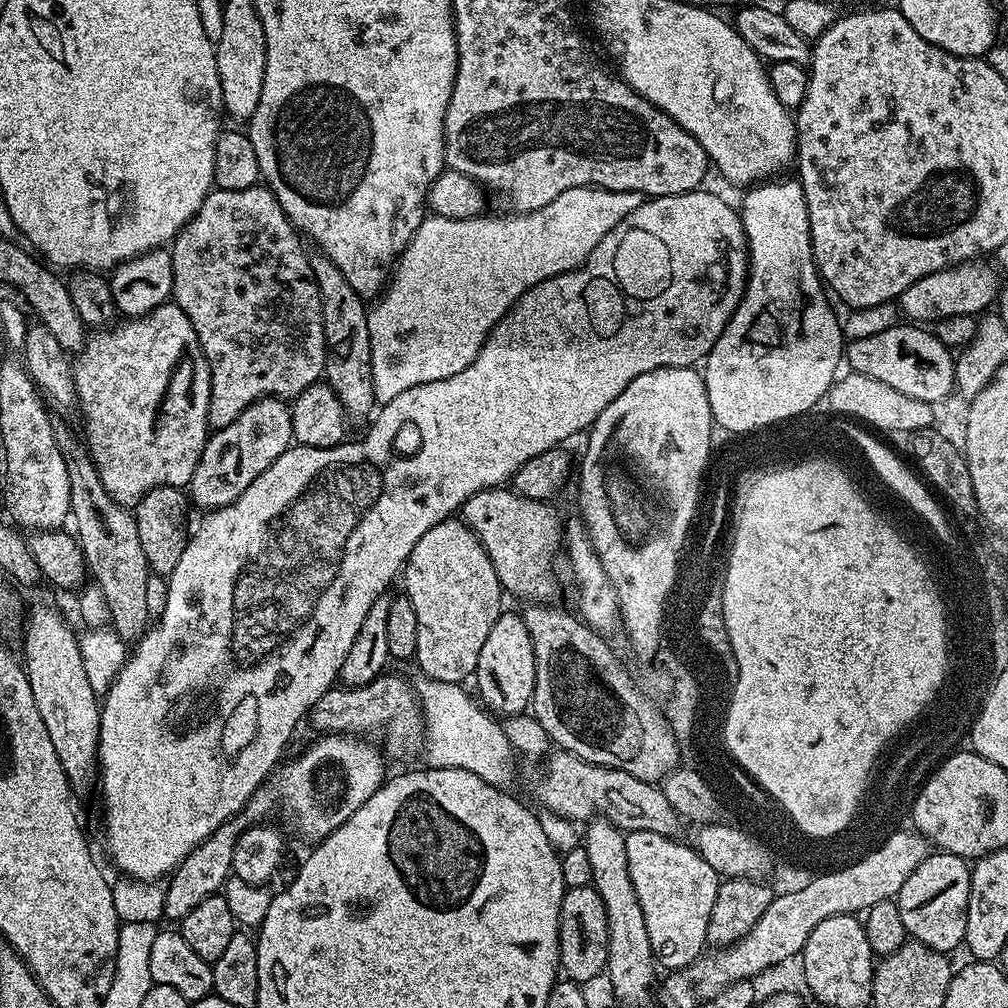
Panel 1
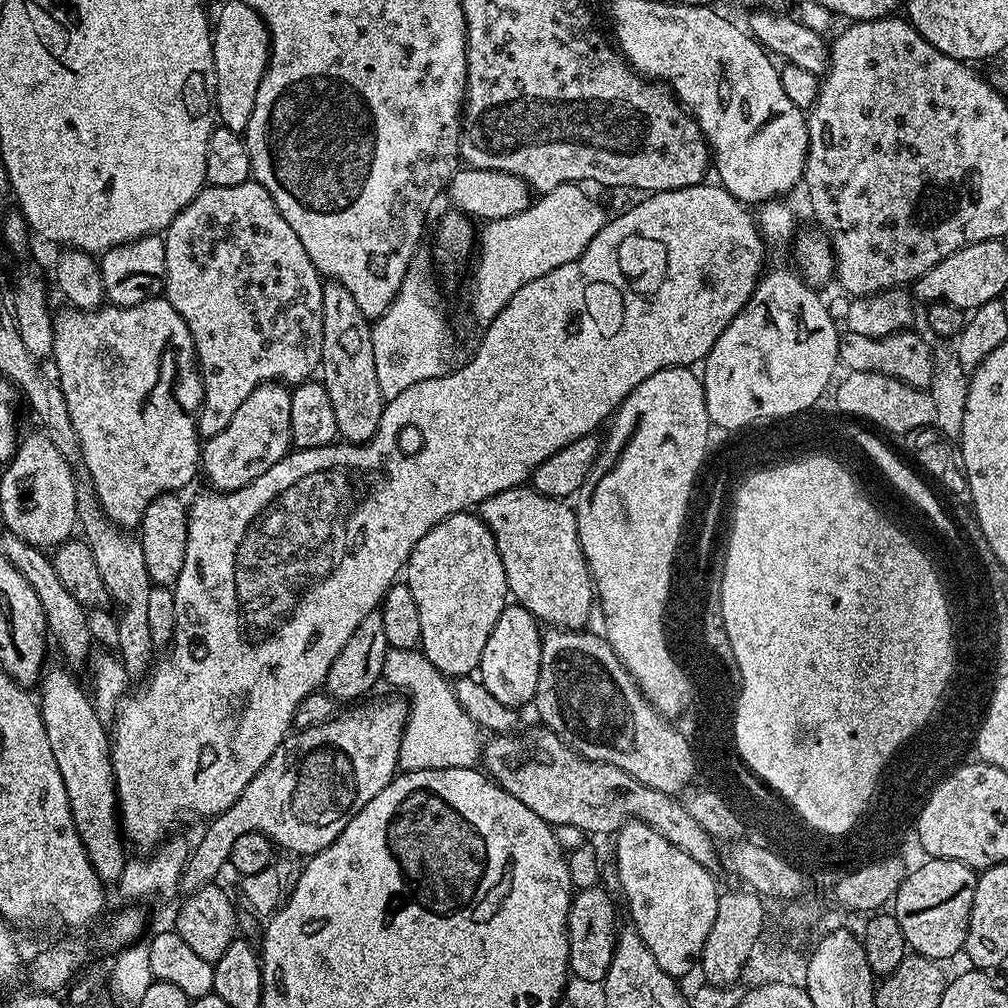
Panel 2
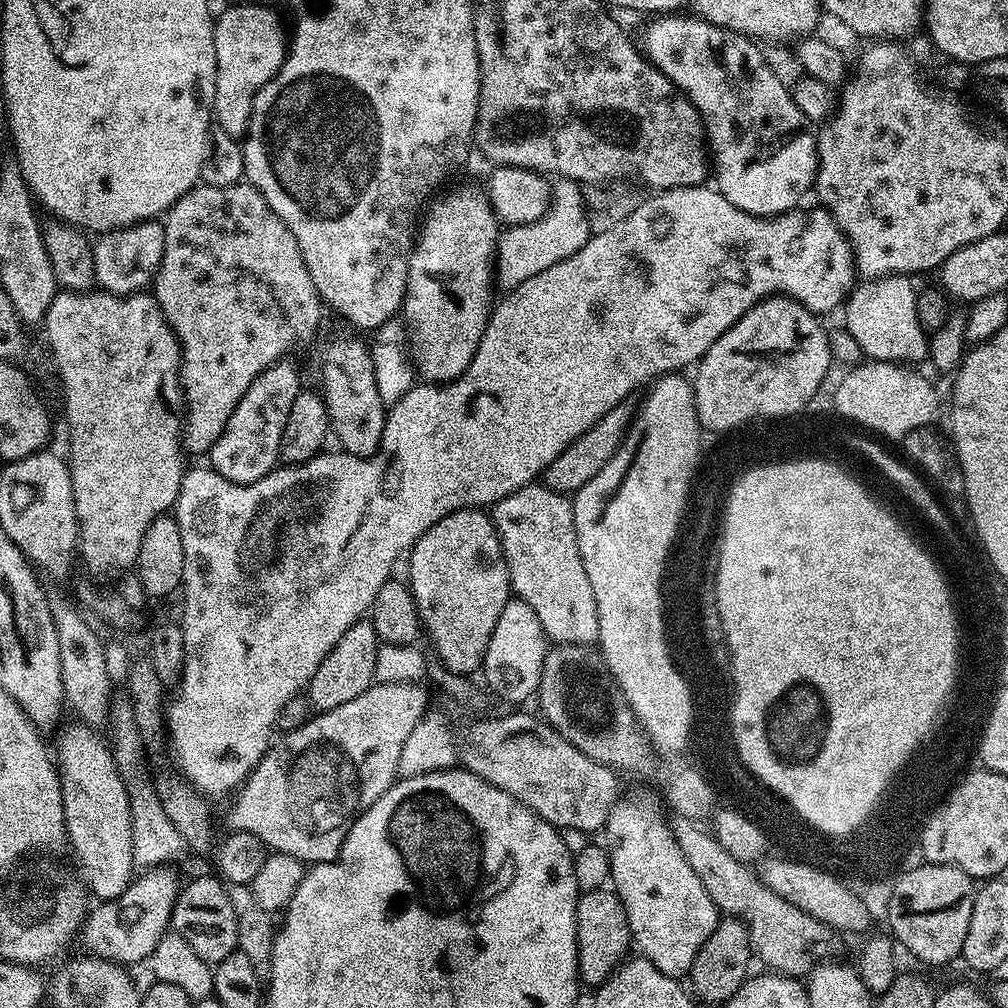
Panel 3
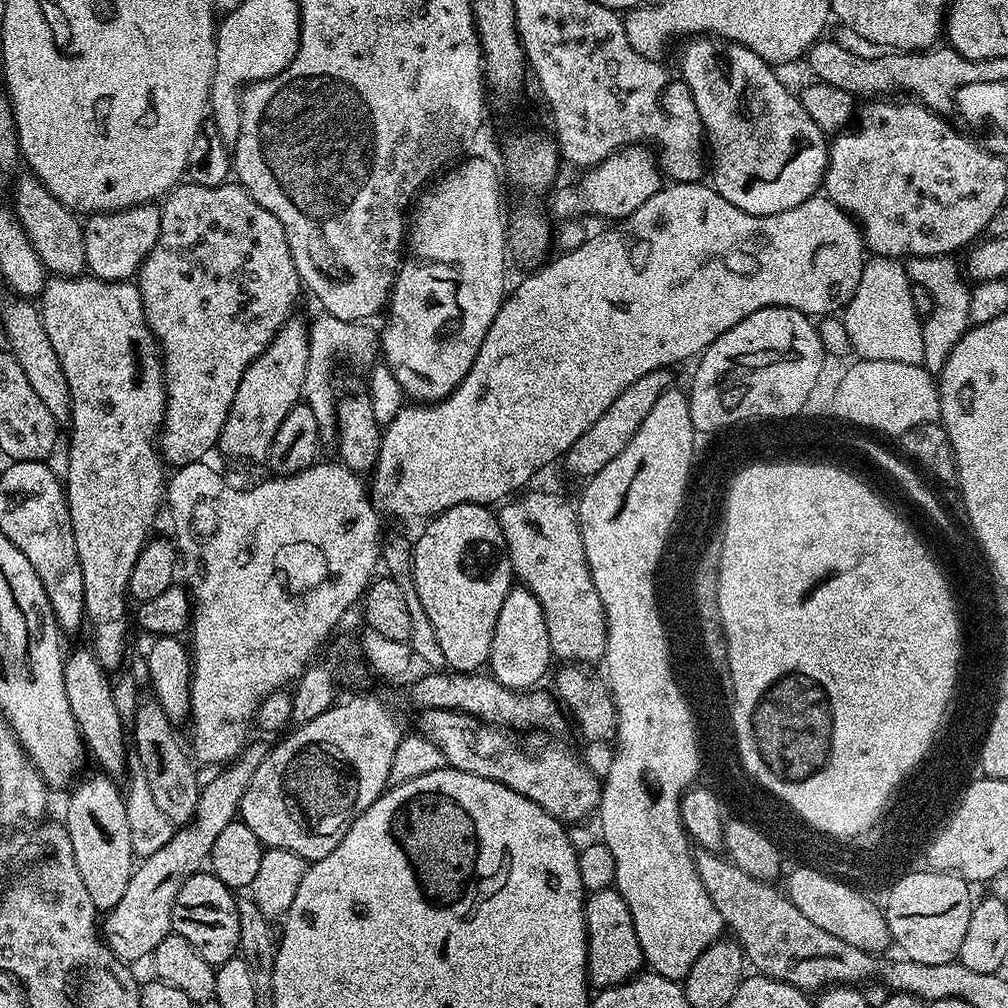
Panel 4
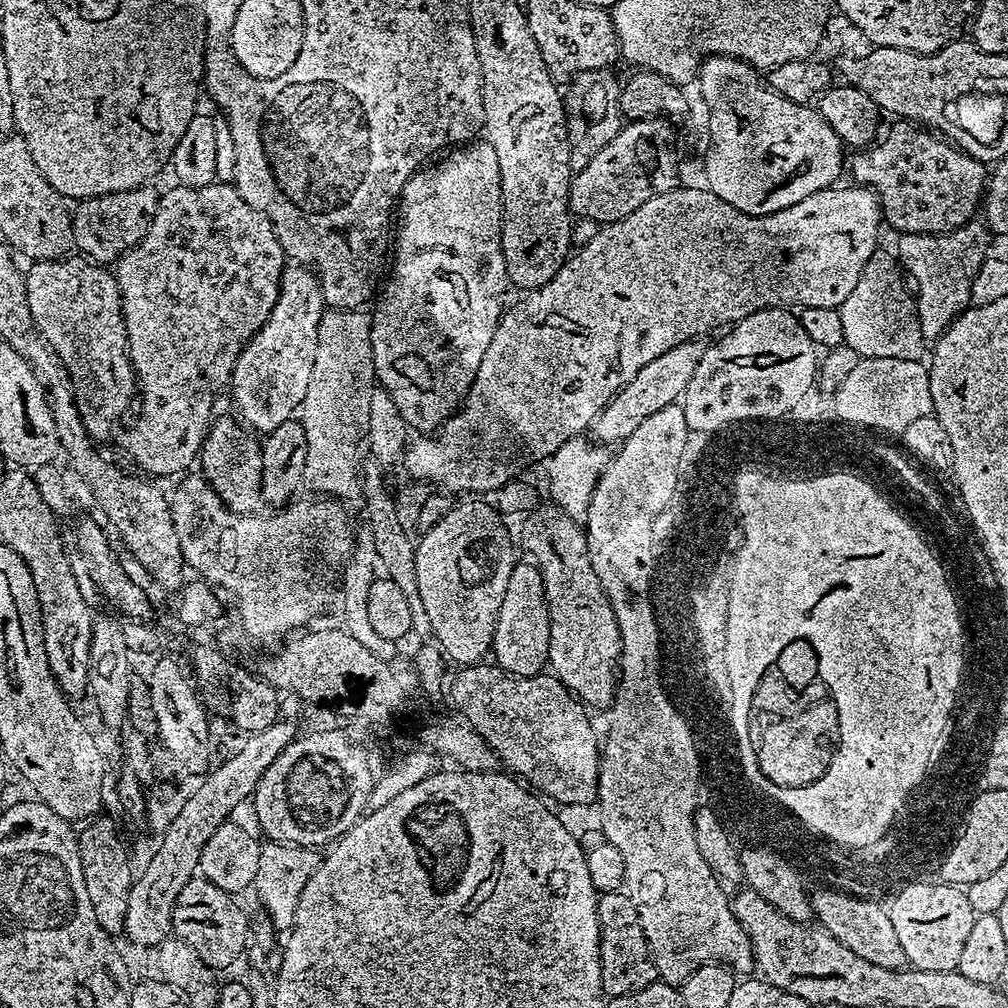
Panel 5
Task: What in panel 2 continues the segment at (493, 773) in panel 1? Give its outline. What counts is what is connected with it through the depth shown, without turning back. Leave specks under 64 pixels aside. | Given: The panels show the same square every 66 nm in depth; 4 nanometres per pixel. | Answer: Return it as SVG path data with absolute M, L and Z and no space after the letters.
M389 648L383 679L408 691L408 725L402 734L399 763L404 772L435 768L476 768L481 763L486 743L482 729L459 705L449 677L440 673L430 658L426 658L416 648Z

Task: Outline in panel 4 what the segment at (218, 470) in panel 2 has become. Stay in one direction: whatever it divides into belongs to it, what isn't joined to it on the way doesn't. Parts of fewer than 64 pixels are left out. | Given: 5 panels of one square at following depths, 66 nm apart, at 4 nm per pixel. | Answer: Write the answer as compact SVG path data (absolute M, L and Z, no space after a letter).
M290 318L281 326L275 338L268 343L268 349L250 362L246 374L242 374L242 382L238 382L238 394L234 394L234 402L222 426L218 445L218 452L232 460L249 460L252 464L258 463L259 460L260 463L267 461L274 434L278 434L278 426L282 426L282 418L290 414L295 404L301 403L303 383L306 382L307 359L310 358L309 325L296 319Z

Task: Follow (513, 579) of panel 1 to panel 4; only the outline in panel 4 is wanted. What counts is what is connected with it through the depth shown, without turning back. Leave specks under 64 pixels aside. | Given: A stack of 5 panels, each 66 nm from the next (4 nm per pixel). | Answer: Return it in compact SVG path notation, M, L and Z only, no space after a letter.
M527 492L505 503L501 507L505 508L499 509L498 512L515 579L523 582L540 599L540 605L546 614L546 630L550 634L550 646L557 657L565 656L563 659L568 662L599 661L608 649L608 623L604 617L602 598L598 598L598 590L594 586L594 578L586 562L586 550L582 546L577 509L573 505L571 508L556 492Z

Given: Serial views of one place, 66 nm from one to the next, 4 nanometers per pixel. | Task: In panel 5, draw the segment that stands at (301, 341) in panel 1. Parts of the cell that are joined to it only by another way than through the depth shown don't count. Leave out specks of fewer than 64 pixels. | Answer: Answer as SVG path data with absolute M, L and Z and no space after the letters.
M217 182L201 188L175 187L161 195L158 214L154 214L154 222L150 222L150 230L146 230L142 242L135 244L128 252L123 252L114 264L114 275L120 287L120 301L124 307L128 357L132 360L132 371L136 374L139 395L144 395L144 413L137 418L136 425L125 434L124 444L128 447L129 454L140 463L139 471L152 478L176 475L179 477L191 469L188 468L191 464L193 467L197 463L204 439L212 429L212 407L216 404L216 395L231 385L232 371L238 362L238 354L242 354L250 338L254 338L256 331L270 318L274 302L278 302L280 275L286 267L286 257L278 242L278 234L274 232L274 226L261 212L254 210L254 206L250 206L250 202L246 202L246 198L242 198L242 194L231 183Z

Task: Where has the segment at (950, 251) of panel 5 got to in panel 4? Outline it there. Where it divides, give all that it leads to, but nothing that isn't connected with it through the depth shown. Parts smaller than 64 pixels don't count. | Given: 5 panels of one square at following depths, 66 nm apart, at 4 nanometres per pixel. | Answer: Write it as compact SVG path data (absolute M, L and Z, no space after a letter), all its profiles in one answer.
M948 254L913 256L906 264L911 283L926 286L933 299L932 310L923 321L925 356L922 363L923 368L933 374L939 374L944 369L946 358L950 358L950 350L958 346L962 334L970 327L970 288L969 285L964 285L961 265L959 268L952 260L953 257Z

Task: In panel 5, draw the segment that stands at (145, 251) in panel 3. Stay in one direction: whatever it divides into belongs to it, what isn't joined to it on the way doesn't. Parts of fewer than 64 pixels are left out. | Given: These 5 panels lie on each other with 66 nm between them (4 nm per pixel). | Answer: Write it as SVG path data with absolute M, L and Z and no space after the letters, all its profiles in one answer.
M152 186L130 188L121 192L110 192L101 196L90 196L75 205L72 213L72 238L75 247L87 259L105 266L119 260L123 252L128 252L150 230L154 214L158 214L161 193Z

